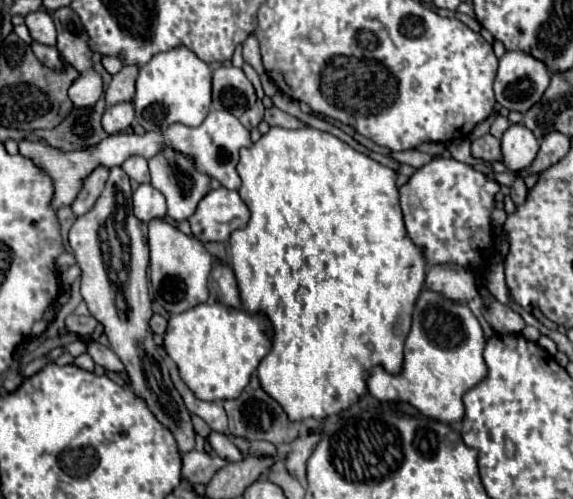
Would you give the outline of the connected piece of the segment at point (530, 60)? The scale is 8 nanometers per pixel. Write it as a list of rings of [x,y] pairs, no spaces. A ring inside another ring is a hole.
[[[505,51],[495,77],[495,99],[509,111],[527,111],[549,85],[549,69],[525,51]]]

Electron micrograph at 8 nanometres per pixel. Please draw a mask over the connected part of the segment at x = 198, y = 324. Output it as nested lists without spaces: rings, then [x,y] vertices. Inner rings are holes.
[[[201,303],[193,309],[187,309],[179,315],[173,315],[165,333],[165,351],[177,363],[181,379],[189,385],[189,389],[203,401],[225,401],[235,399],[247,387],[253,371],[259,361],[271,351],[273,327],[265,313],[247,313],[243,309],[225,307],[223,303]]]

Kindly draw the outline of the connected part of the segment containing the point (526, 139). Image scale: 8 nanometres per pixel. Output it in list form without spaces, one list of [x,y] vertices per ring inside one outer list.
[[[511,123],[501,137],[503,157],[509,169],[525,169],[539,151],[539,141],[531,129],[521,123]]]

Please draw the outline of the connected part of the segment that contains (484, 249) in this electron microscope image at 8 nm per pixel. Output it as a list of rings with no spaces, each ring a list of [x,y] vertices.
[[[433,159],[431,163],[417,169],[411,179],[399,189],[401,193],[401,209],[405,217],[405,227],[409,237],[425,249],[427,265],[445,265],[447,261],[455,265],[463,265],[465,269],[479,269],[487,265],[487,259],[493,255],[493,239],[491,239],[491,221],[489,213],[495,207],[495,195],[499,187],[495,181],[489,181],[487,175],[475,171],[471,165],[465,165],[457,159]]]

